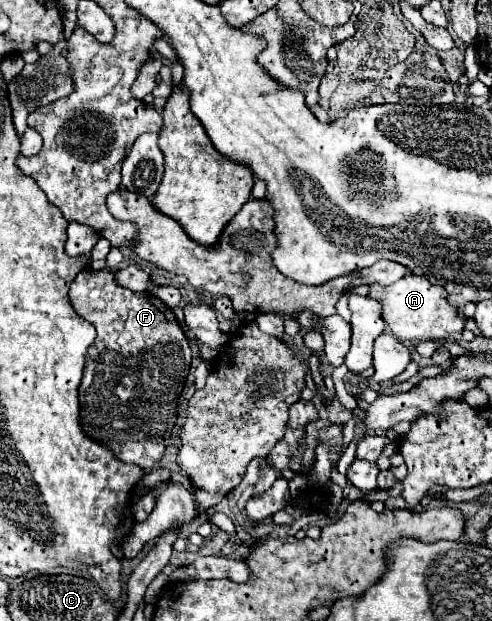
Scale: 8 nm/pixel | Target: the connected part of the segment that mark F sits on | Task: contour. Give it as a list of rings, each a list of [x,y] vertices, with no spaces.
[[[81,270],[71,284],[69,298],[75,312],[89,320],[97,330],[97,340],[87,352],[87,364],[79,386],[83,428],[91,438],[111,448],[119,460],[137,464],[145,470],[157,468],[169,444],[171,430],[177,420],[177,400],[191,368],[191,346],[179,320],[157,296],[137,294],[119,286],[115,272],[111,270]]]

